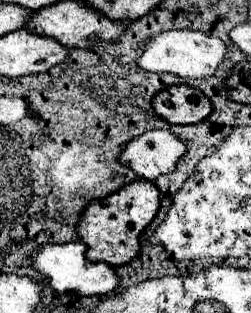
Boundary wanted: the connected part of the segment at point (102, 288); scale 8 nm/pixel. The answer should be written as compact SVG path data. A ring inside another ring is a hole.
M68 242L68 244L44 244L30 256L32 268L40 272L50 288L58 294L70 294L70 296L90 296L90 294L108 294L116 288L116 272L108 264L90 262L86 258L86 246L82 242Z

